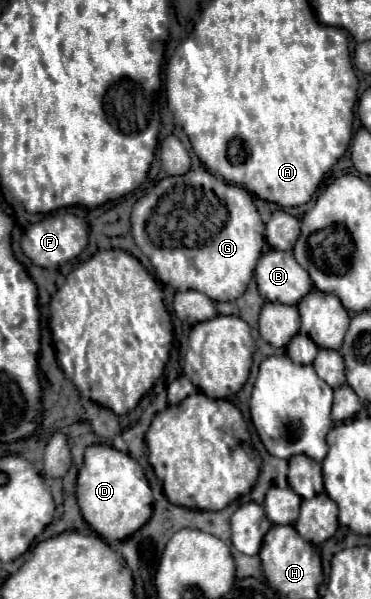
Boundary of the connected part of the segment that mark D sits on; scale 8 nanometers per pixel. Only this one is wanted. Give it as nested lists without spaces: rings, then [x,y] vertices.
[[[90,445],[76,479],[76,499],[86,523],[106,541],[122,541],[138,531],[152,513],[152,489],[136,459],[108,445]]]

